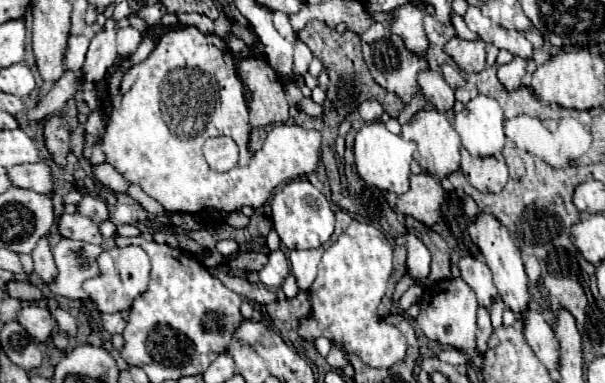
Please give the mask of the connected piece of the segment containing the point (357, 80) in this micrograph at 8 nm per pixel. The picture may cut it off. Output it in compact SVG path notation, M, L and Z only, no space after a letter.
M314 20L314 22L306 24L306 28L302 28L302 32L298 32L298 38L312 50L312 54L316 58L322 60L322 64L326 66L328 76L330 76L330 86L326 90L326 102L322 104L324 106L324 116L320 118L322 120L320 132L324 136L324 142L334 142L336 136L338 136L340 122L344 122L344 118L350 112L354 112L364 100L370 100L370 98L378 100L392 118L398 118L404 104L394 94L388 94L386 90L382 90L380 86L374 84L374 80L372 80L372 76L370 76L370 72L366 68L366 62L362 58L358 34L354 34L354 32L336 34L326 24Z

